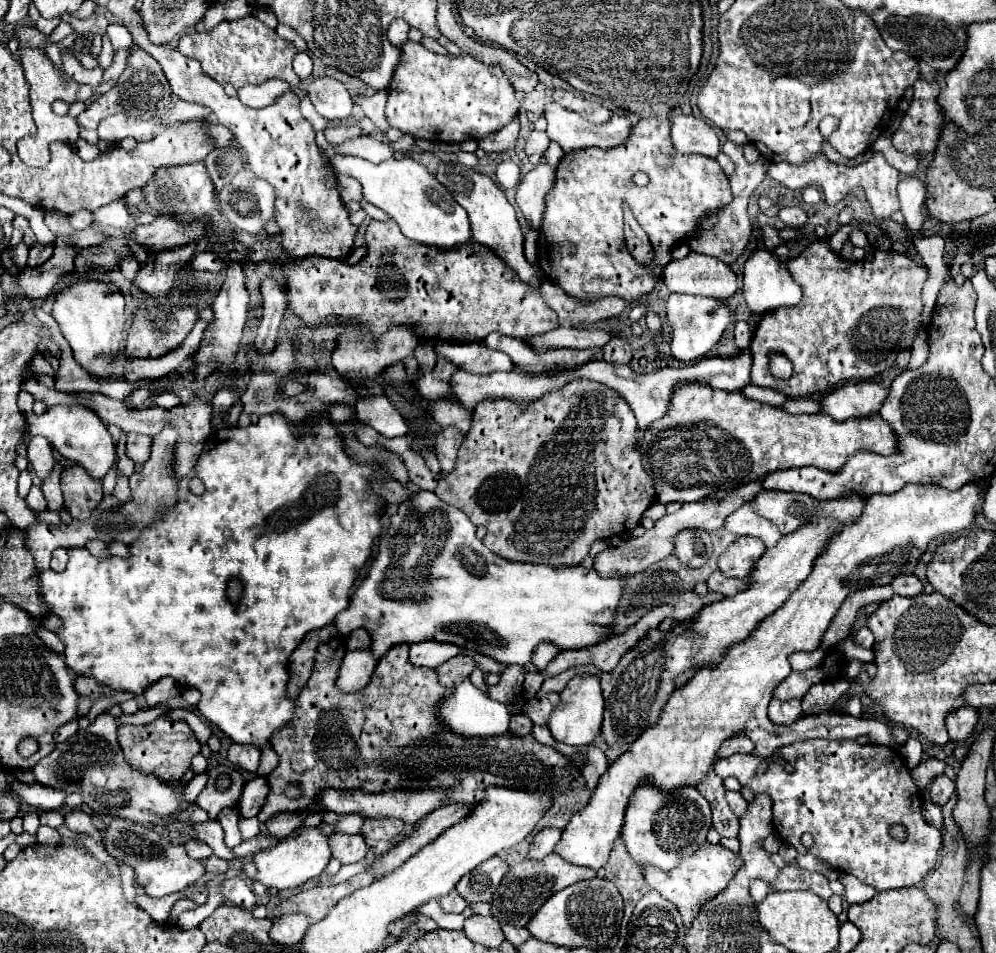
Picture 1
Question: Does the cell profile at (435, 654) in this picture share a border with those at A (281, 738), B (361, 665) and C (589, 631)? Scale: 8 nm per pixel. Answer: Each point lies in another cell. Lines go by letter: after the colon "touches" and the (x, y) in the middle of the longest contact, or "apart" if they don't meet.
A: touches (417, 665)
B: apart
C: touches (440, 641)

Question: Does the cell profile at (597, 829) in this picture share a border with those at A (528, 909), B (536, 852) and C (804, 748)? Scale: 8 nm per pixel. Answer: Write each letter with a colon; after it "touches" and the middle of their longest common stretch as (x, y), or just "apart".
A: touches (573, 863)
B: touches (558, 840)
C: touches (804, 740)

